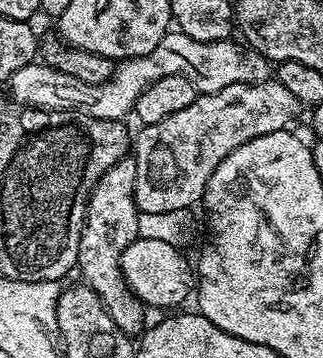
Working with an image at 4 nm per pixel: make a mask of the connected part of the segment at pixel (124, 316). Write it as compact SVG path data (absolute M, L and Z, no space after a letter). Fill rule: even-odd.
M127 154L96 182L90 192L90 200L86 203L86 226L80 234L76 265L77 271L82 271L81 279L92 290L96 290L96 294L104 302L112 322L116 322L116 326L120 326L120 330L124 330L124 334L131 338L137 337L148 324L146 305L134 297L134 292L127 286L122 273L124 250L140 236L140 213L134 201L135 178L136 162L133 155Z

